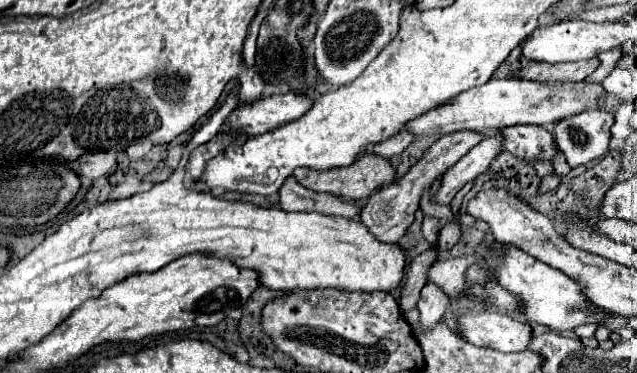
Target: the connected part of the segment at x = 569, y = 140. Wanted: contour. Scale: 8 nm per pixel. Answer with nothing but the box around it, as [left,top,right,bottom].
[555,108,613,168]

